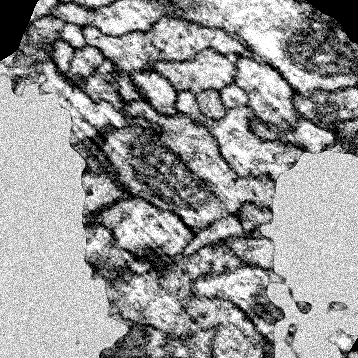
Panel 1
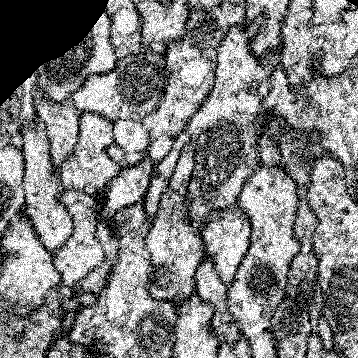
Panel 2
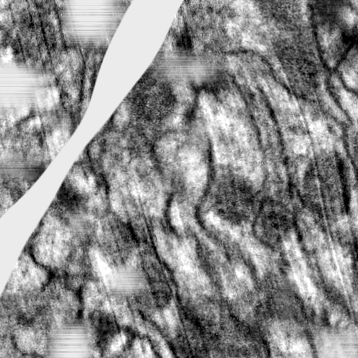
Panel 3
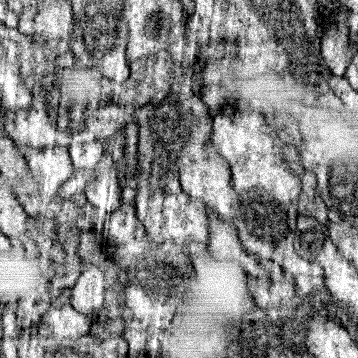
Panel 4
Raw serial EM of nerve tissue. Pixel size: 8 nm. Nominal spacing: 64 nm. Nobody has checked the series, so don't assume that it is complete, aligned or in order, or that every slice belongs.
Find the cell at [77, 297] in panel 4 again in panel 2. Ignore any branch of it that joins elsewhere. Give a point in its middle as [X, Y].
[84, 253]

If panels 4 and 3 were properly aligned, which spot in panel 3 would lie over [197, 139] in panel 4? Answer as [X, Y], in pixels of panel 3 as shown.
[180, 110]

